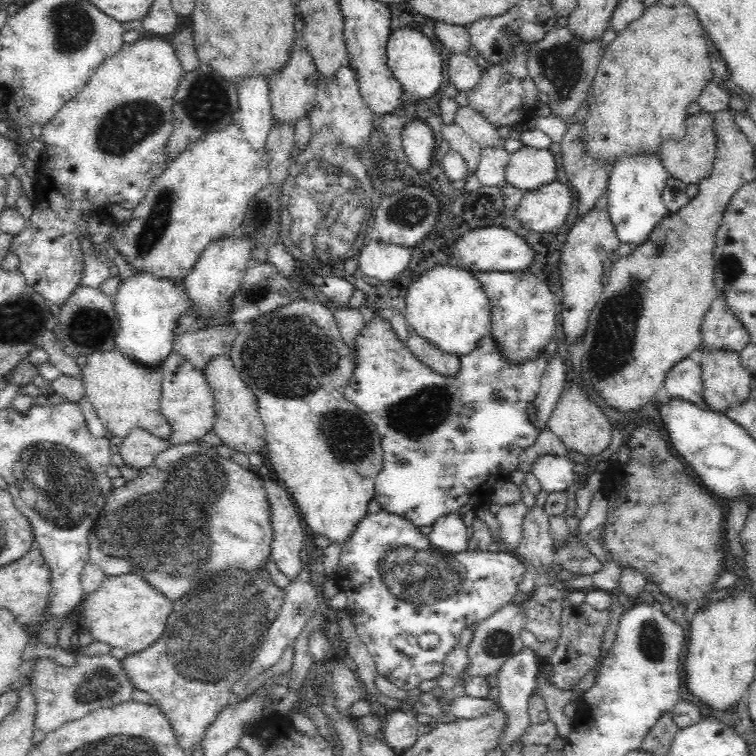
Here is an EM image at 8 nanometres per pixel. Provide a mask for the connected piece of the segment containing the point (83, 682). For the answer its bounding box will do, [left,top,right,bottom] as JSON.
[32,654,134,737]

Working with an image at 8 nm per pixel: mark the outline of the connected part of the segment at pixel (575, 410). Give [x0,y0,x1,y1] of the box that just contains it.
[548,388,612,461]

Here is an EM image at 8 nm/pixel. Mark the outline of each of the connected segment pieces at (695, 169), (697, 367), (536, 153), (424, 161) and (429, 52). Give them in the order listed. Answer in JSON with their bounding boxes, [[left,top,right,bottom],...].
[[659,112,716,185],[663,356,706,408],[505,145,556,191],[401,121,436,174],[387,28,444,105]]

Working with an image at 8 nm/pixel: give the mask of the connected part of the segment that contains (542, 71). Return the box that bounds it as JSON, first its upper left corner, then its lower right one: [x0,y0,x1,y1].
[525,26,604,115]

